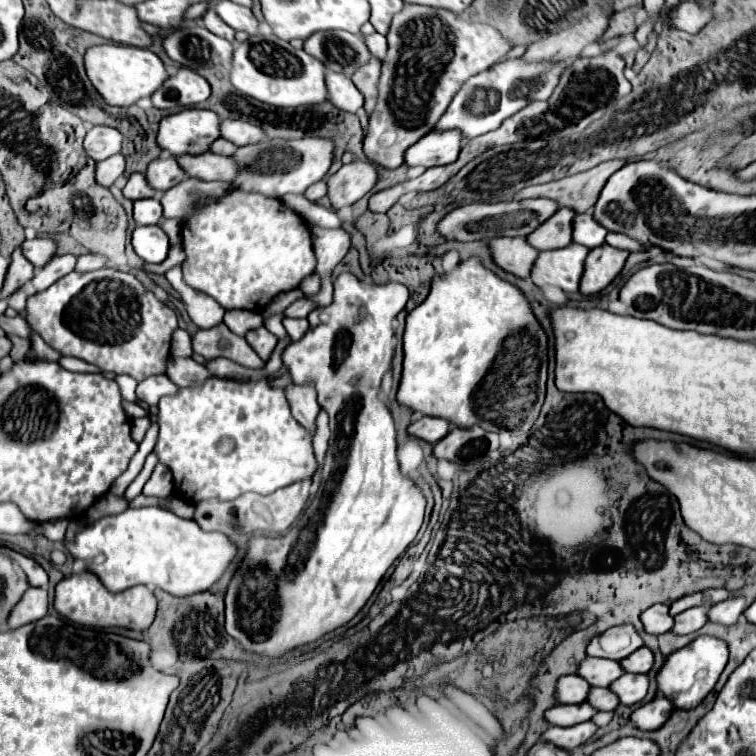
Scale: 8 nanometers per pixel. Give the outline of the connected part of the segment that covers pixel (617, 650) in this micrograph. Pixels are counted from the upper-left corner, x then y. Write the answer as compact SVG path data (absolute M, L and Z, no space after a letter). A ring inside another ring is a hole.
M615 626L599 636L593 636L587 648L587 656L623 660L625 656L629 656L641 646L643 646L643 640L639 638L633 626Z

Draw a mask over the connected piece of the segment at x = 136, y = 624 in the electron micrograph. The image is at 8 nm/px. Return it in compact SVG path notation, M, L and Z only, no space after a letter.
M91 572L73 574L69 578L63 578L55 588L55 610L65 616L67 620L81 624L81 626L95 626L95 628L129 628L129 630L147 630L151 622L155 620L157 600L153 592L149 592L147 586L133 586L125 592L113 594L109 592L101 580Z

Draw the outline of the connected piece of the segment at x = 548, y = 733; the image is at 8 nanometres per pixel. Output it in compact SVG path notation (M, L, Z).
M583 722L577 726L569 726L569 728L559 728L559 726L551 726L549 730L545 730L541 734L543 742L551 742L559 748L565 748L567 752L571 752L573 748L577 748L579 744L583 744L585 740L589 740L593 736L593 732L597 730L595 724Z

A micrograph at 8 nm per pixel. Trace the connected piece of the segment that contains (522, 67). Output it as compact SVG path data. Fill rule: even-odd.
M515 58L499 66L493 66L477 76L471 76L453 96L449 108L445 110L445 114L435 124L433 130L441 130L441 132L461 130L465 134L465 140L487 134L495 130L505 118L509 118L511 114L521 110L525 104L529 104L531 100L547 100L553 94L559 82L559 74L563 70L565 70L565 64L561 62L559 64L551 64L551 62L525 64L521 58ZM541 80L545 80L545 88L541 86Z

